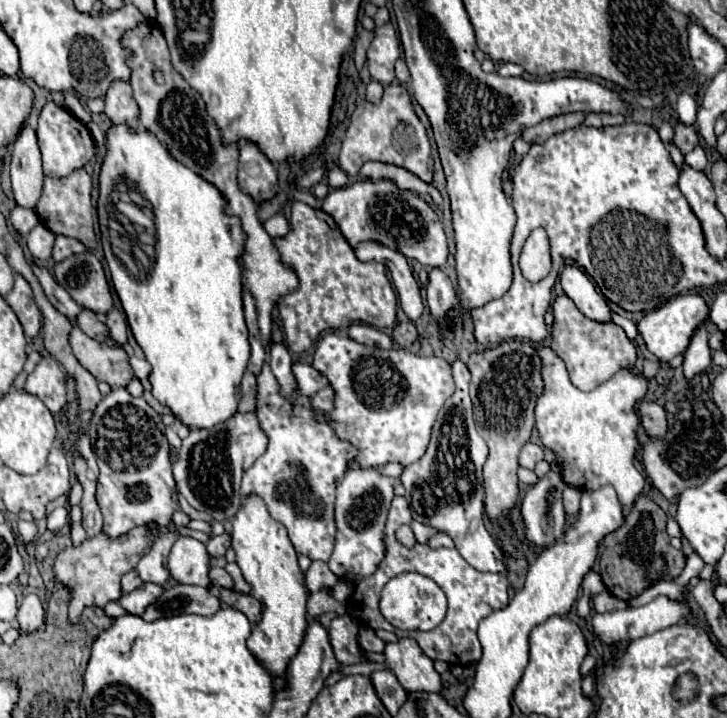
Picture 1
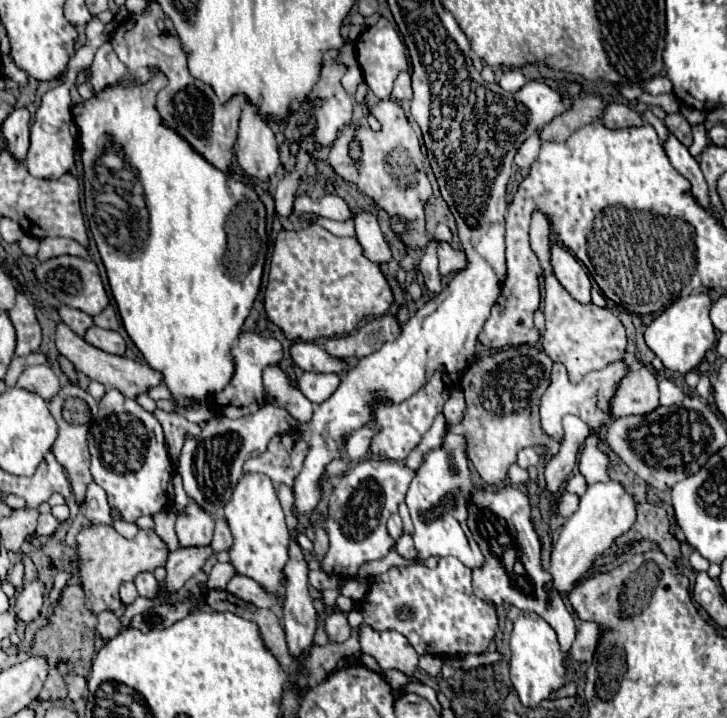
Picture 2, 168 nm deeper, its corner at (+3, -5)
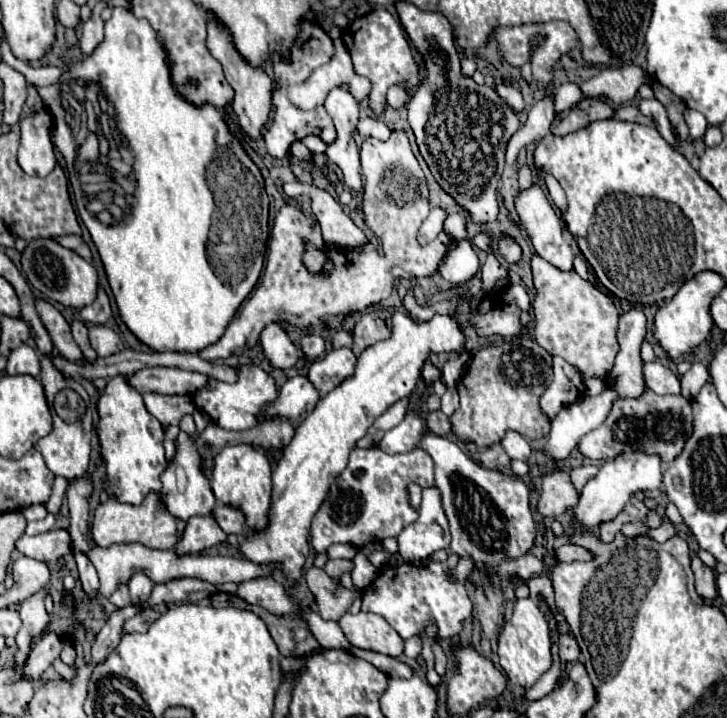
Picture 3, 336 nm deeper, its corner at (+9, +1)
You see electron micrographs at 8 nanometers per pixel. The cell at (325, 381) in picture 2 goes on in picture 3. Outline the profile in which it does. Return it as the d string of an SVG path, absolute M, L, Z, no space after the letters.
M337 348L317 358L311 364L307 378L313 382L313 386L317 386L321 396L325 396L333 388L337 388L343 380L353 376L355 364L357 364L357 356L351 352L351 348Z

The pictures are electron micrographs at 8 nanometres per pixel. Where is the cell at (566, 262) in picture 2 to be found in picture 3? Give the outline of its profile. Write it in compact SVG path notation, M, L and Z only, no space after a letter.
M533 184L531 188L525 188L525 190L517 190L517 194L515 194L515 212L519 216L521 228L525 228L527 236L531 240L531 246L533 246L535 254L539 254L541 258L545 258L547 262L551 262L553 266L557 266L561 270L571 270L575 254L563 238L561 216L557 214L555 206L549 202L545 190L539 184Z

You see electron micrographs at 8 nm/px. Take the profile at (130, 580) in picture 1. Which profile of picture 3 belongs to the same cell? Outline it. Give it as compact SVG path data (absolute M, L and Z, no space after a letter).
M119 586L113 594L111 594L111 598L109 598L117 608L125 608L125 606L129 606L131 604L131 598L129 598L129 588L127 586Z

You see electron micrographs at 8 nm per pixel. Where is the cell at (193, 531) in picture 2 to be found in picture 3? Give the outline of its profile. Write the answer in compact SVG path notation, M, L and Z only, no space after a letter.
M179 432L179 436L177 436L175 456L173 456L173 460L167 462L167 468L161 474L161 482L163 482L161 498L167 506L167 510L175 518L189 520L193 514L211 514L211 510L217 504L213 490L209 486L209 480L205 476L205 470L201 466L201 454L195 446L195 440L193 440L193 436L185 434L185 432Z

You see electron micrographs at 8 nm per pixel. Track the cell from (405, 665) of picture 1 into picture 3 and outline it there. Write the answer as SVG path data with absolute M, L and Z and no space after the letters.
M347 612L339 618L339 626L355 648L373 650L393 658L403 654L401 636L383 618L377 618L377 614Z

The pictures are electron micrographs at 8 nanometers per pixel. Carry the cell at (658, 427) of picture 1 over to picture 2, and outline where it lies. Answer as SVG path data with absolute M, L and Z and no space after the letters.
M633 354L623 358L629 366L629 376L621 380L615 396L611 398L611 414L617 416L645 416L659 408L657 378Z

